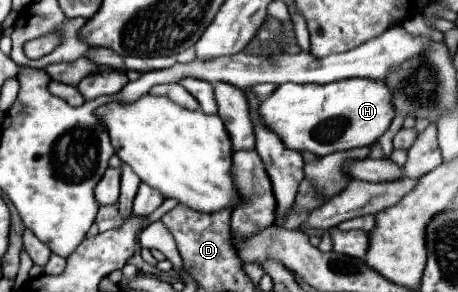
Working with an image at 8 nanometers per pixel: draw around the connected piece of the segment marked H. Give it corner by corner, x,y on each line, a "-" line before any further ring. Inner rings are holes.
347,78
331,84
281,84
261,102
259,114
287,148
327,156
377,142
395,118
395,106
391,104
391,88
383,80

